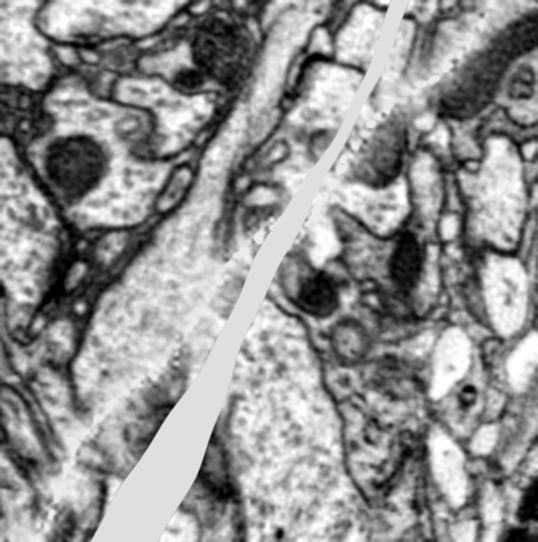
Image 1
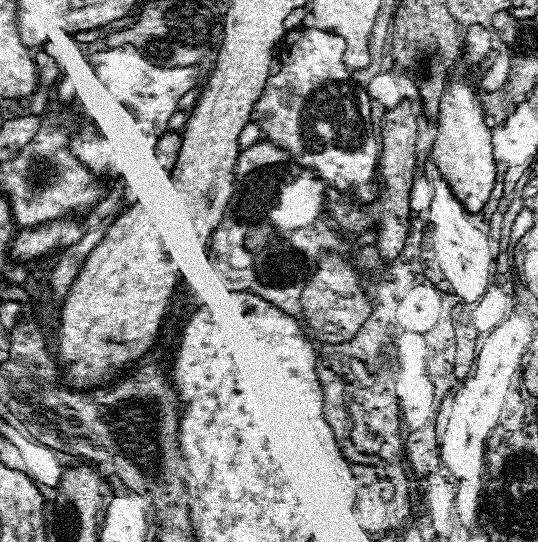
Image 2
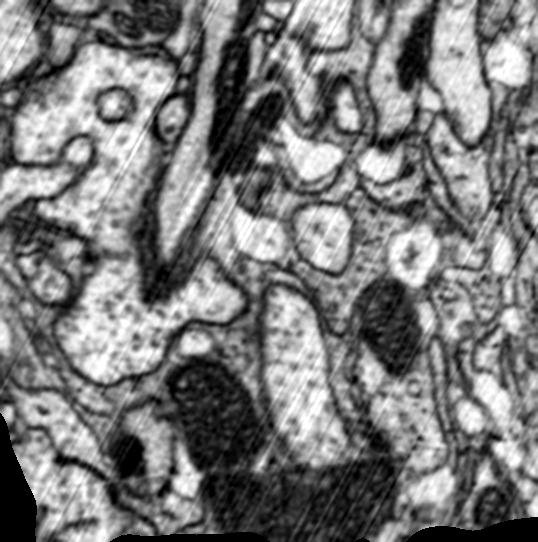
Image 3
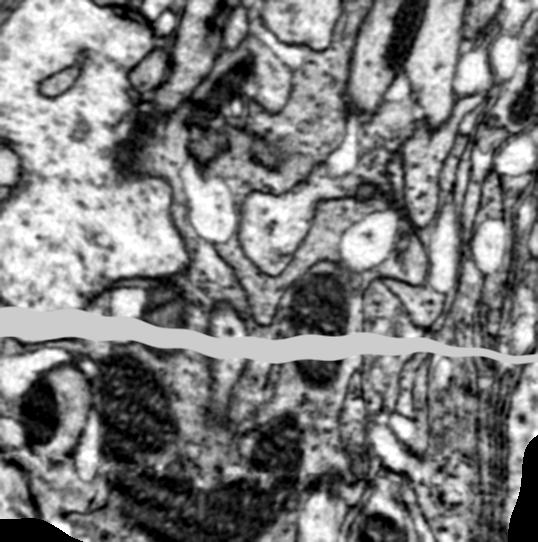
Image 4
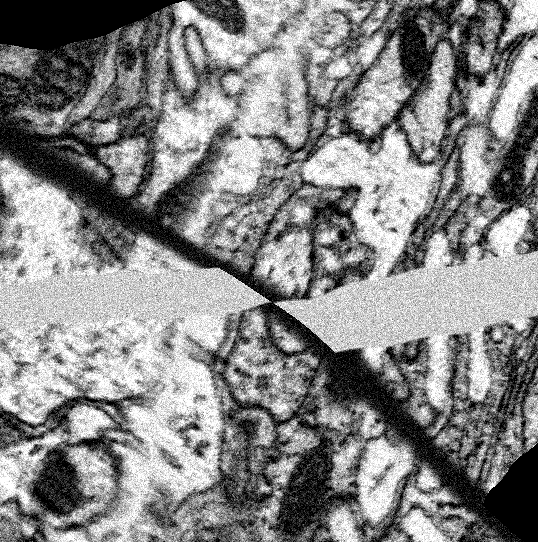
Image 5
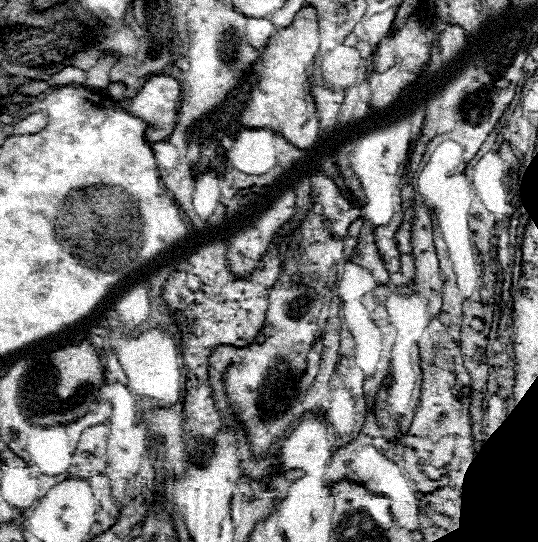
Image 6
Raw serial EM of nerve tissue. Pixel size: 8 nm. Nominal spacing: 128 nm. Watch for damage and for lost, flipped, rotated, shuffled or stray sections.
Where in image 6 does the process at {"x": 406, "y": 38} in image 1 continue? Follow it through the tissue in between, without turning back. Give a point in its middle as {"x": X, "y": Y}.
{"x": 282, "y": 103}

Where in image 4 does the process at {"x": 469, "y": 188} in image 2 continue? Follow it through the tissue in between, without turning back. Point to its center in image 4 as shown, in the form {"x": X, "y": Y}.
{"x": 432, "y": 63}

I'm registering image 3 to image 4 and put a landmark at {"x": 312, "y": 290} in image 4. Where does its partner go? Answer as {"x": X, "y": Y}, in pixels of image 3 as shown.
{"x": 376, "y": 291}

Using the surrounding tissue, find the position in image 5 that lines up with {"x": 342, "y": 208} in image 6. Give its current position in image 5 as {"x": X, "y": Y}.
{"x": 347, "y": 262}

